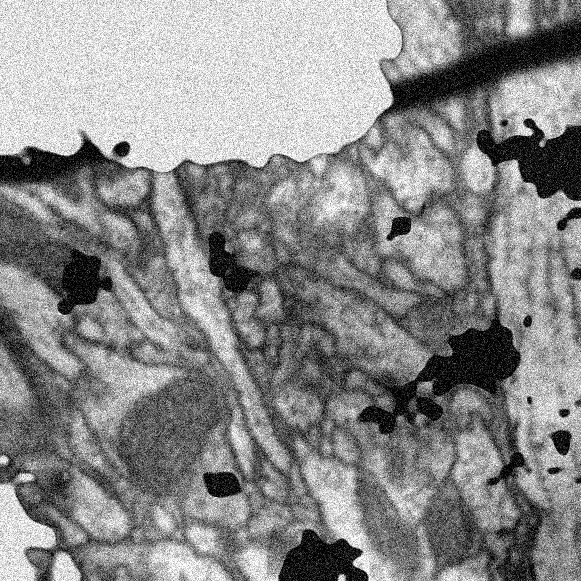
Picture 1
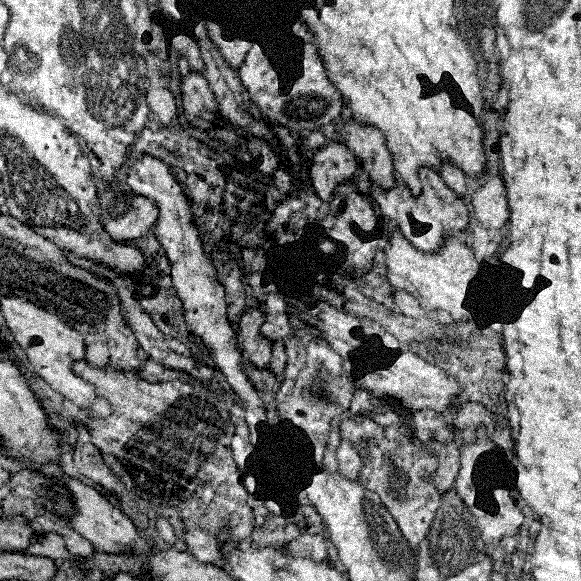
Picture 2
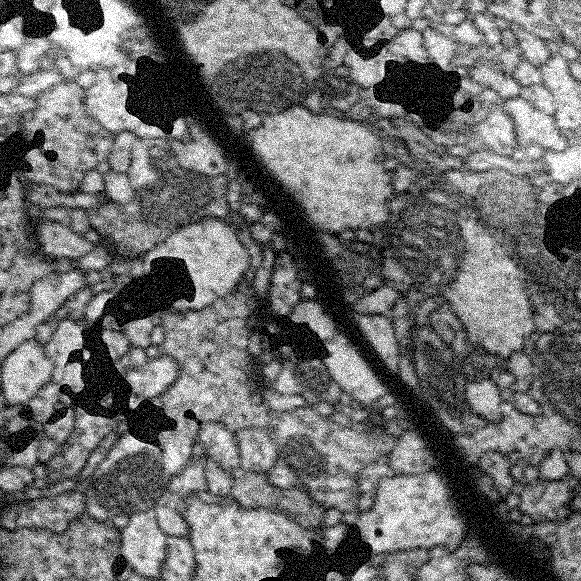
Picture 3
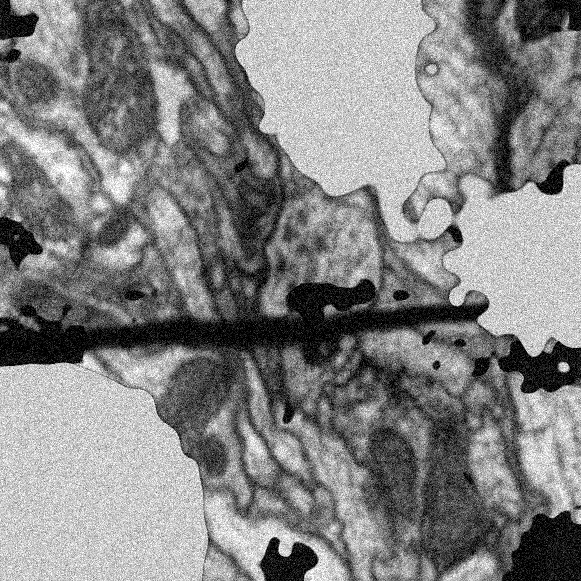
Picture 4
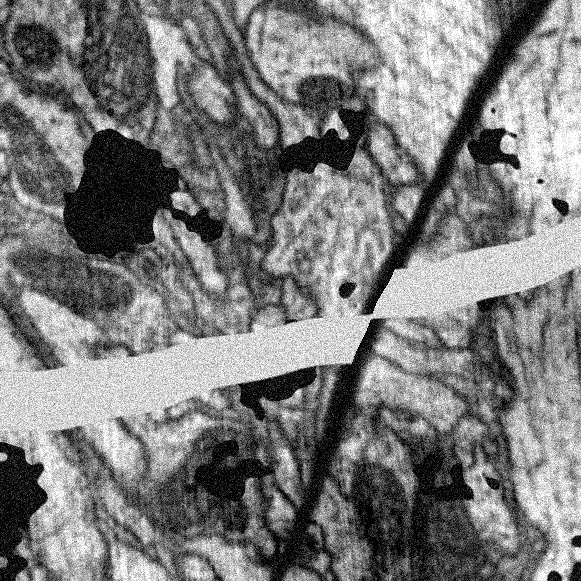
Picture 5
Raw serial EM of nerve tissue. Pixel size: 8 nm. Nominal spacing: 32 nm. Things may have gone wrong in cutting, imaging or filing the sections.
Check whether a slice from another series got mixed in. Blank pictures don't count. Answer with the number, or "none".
3

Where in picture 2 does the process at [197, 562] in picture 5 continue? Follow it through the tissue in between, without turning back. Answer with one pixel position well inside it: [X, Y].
[203, 544]

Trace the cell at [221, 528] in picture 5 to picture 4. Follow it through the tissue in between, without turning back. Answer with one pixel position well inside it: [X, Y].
[177, 412]

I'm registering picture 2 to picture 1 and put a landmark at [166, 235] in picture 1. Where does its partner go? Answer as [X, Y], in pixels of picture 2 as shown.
[172, 256]

